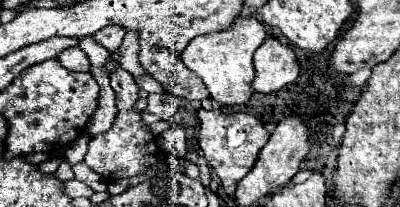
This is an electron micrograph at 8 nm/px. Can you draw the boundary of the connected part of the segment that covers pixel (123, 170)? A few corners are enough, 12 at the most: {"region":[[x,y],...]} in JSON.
{"region":[[120,66],[112,128],[94,136],[84,162],[118,180],[150,168],[184,172],[184,160],[160,154],[134,108],[138,86]]}

